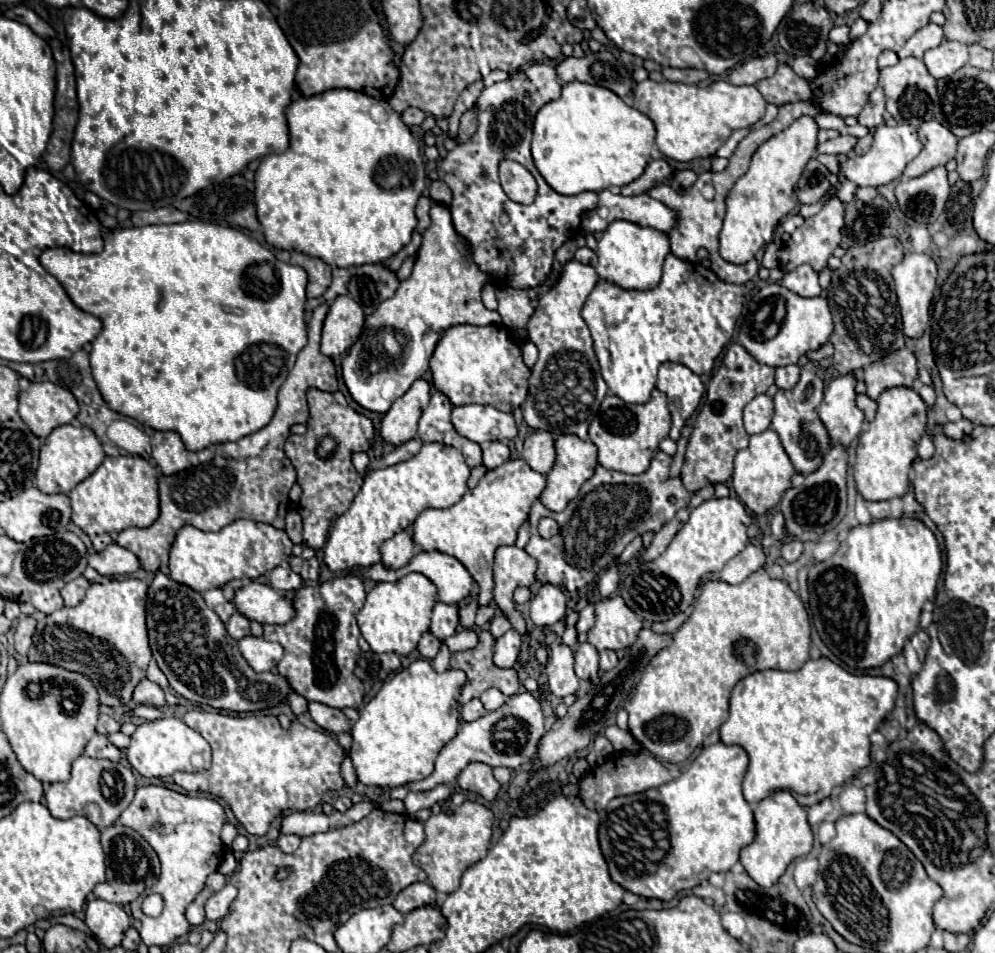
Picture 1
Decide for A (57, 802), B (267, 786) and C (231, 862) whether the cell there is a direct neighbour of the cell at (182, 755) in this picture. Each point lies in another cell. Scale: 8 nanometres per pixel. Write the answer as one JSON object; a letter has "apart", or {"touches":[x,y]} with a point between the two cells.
{"A":{"touches":[132,769]},"B":{"touches":[203,739]},"C":"apart"}

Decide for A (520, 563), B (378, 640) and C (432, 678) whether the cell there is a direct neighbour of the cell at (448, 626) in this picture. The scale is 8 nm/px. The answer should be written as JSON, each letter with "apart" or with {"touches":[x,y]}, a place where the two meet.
{"A":"apart","B":{"touches":[431,615]},"C":"apart"}

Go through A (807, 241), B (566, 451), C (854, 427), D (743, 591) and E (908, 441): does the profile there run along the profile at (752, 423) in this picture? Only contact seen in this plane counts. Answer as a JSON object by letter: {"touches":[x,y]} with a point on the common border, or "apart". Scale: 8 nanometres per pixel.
{"A":"apart","B":"apart","C":"apart","D":"apart","E":"apart"}

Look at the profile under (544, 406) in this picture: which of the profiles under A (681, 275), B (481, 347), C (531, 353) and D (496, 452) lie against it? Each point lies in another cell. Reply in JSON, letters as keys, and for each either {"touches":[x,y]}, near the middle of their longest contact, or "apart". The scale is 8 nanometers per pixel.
{"A":{"touches":[592,337]},"B":{"touches":[527,387]},"C":{"touches":[537,351]},"D":"apart"}

